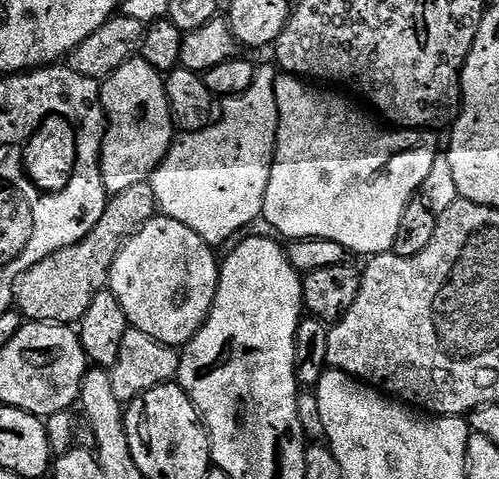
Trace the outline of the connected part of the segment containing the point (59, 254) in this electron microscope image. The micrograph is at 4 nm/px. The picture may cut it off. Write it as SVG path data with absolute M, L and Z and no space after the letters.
M149 181L131 185L129 189L124 189L120 193L110 195L106 200L104 217L96 221L92 233L84 237L76 245L68 245L32 265L28 273L24 273L16 284L16 307L21 311L27 320L35 323L61 323L63 325L77 324L88 313L88 305L92 305L92 297L96 293L107 290L112 273L112 265L120 253L120 249L125 245L126 240L131 239L143 225L159 214L156 193L152 193L152 185Z

